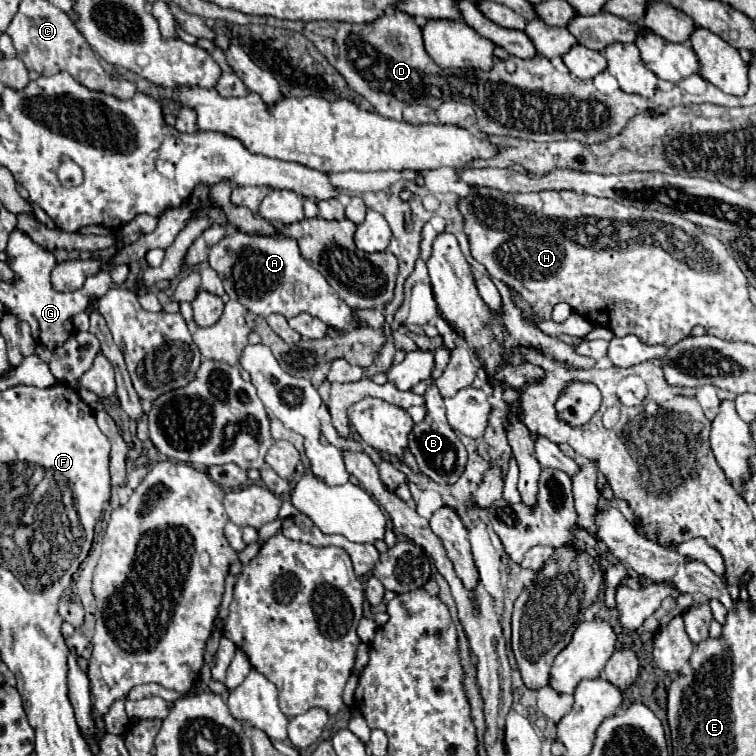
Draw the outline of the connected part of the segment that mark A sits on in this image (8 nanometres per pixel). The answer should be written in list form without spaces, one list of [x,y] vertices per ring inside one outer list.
[[[236,230],[212,246],[208,262],[224,280],[226,294],[262,318],[268,318],[272,312],[284,318],[308,312],[342,332],[350,332],[358,326],[352,320],[352,308],[336,296],[324,276],[300,256],[296,242],[286,236],[248,236]]]

